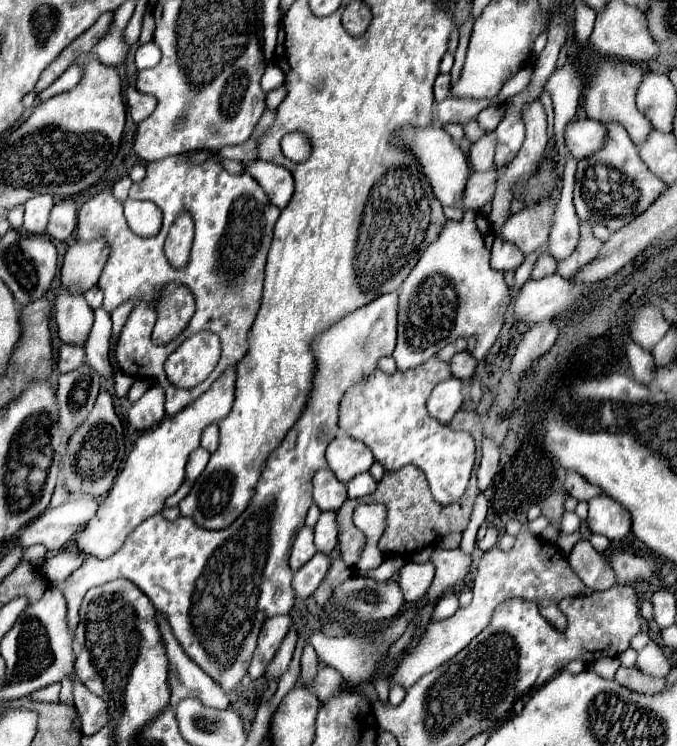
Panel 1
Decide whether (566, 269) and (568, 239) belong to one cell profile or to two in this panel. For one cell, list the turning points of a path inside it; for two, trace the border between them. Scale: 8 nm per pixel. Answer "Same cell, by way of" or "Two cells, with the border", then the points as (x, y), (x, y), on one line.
Two cells, with the border (558, 262), (567, 259), (579, 247), (579, 242), (581, 239), (581, 222)

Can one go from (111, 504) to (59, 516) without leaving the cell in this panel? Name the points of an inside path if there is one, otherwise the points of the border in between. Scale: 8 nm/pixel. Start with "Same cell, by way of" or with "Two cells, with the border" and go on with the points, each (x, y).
Two cells, with the border (72, 543), (75, 534), (81, 531), (81, 528), (84, 528), (84, 525), (96, 514), (99, 499)

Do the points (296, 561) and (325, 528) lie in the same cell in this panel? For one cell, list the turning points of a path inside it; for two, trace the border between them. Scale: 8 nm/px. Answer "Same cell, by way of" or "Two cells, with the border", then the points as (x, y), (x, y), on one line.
Two cells, with the border (314, 528), (314, 545), (316, 546), (317, 552)

